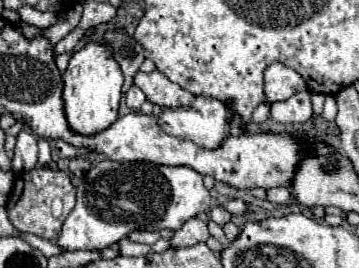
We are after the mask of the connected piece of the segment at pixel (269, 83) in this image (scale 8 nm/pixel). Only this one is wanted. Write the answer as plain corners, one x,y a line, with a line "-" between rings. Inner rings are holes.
282,62
270,64
264,72
264,102
254,110
252,122
264,124
270,118
272,104
288,100
292,94
302,90
306,90
306,84
296,70
286,68

